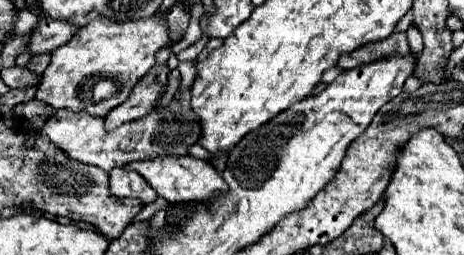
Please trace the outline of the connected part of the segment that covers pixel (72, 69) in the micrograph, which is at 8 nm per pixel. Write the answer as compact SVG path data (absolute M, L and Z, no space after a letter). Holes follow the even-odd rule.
M94 19L82 27L66 45L52 51L52 63L42 75L36 99L50 107L64 107L70 111L86 111L96 117L104 117L112 107L124 103L134 83L148 73L154 65L154 53L170 43L166 21L154 19L154 23L108 23L106 19ZM100 79L112 79L116 93L108 99L94 101L94 85Z

